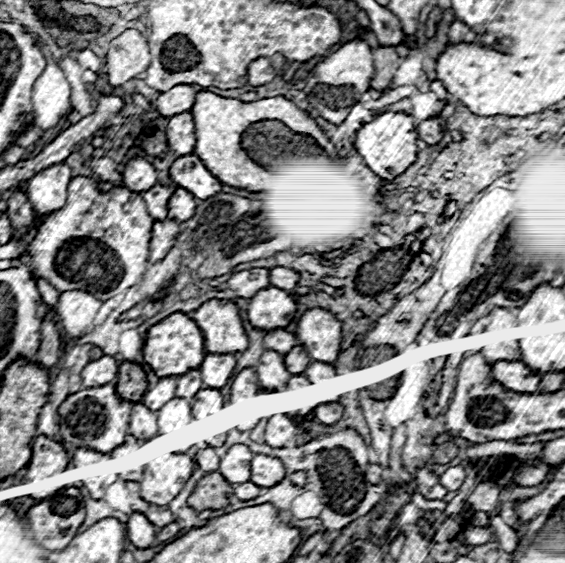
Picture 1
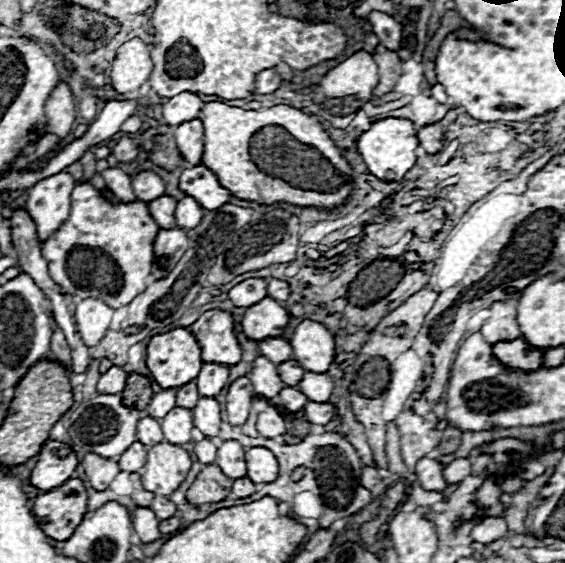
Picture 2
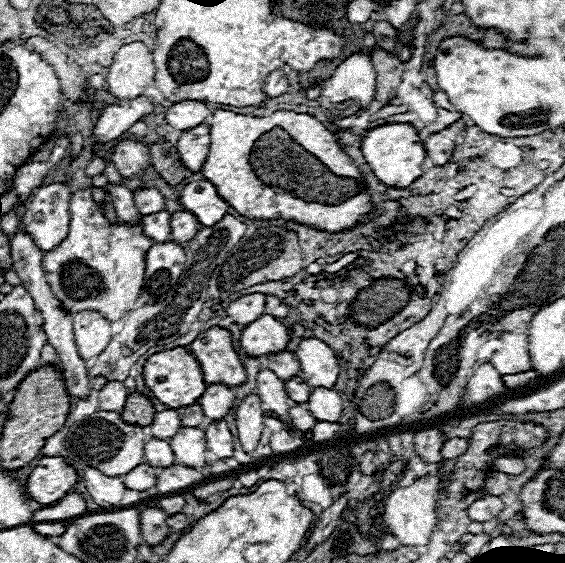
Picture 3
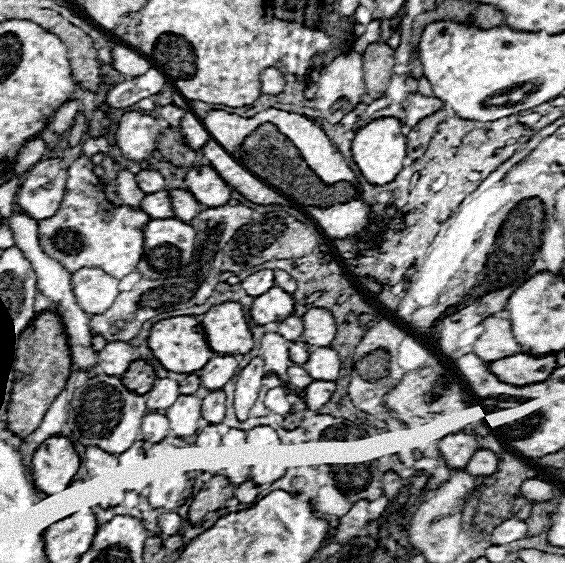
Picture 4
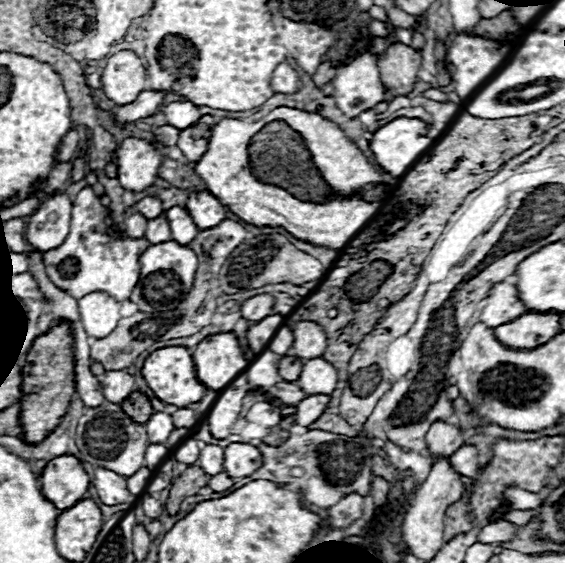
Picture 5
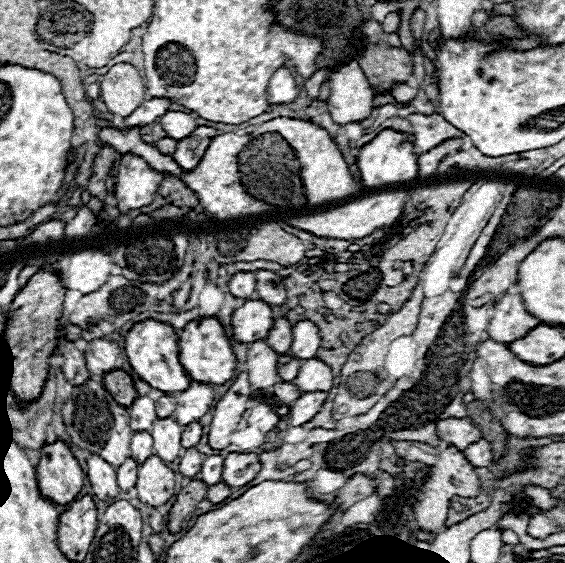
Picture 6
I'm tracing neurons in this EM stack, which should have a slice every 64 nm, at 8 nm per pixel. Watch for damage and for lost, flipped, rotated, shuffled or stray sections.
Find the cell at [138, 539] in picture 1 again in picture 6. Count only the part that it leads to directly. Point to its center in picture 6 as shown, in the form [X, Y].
[146, 561]

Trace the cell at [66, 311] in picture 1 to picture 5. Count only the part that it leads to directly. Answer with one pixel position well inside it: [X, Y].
[99, 313]

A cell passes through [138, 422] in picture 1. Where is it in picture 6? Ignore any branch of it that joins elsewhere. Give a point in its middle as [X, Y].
[143, 446]

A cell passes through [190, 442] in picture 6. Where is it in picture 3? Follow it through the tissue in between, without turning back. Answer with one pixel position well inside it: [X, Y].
[219, 440]

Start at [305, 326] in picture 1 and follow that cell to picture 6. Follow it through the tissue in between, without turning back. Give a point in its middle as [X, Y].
[306, 336]

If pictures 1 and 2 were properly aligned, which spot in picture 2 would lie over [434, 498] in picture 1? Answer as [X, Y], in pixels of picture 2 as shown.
[432, 495]

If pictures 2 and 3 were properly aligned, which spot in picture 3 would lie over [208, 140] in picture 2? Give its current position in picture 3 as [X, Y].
[212, 148]

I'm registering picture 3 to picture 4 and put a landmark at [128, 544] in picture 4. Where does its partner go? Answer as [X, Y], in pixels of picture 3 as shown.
[123, 521]

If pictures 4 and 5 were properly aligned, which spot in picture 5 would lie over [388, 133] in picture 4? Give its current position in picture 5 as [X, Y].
[415, 135]

